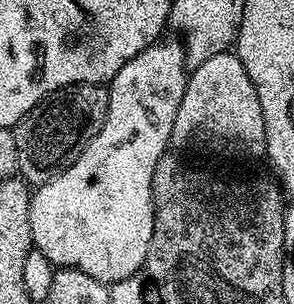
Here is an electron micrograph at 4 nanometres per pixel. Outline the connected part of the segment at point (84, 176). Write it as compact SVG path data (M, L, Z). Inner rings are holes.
M157 40L147 46L134 60L122 64L108 86L108 119L106 124L86 144L82 156L66 168L58 177L35 187L30 204L30 232L32 245L56 268L71 268L94 276L105 284L126 280L141 273L150 248L150 236L154 228L152 211L152 177L160 157L169 149L174 128L174 116L178 116L178 104L182 104L182 92L188 83L189 71L185 63L185 47L178 41Z

